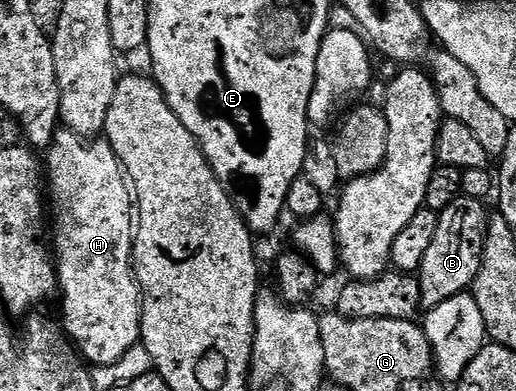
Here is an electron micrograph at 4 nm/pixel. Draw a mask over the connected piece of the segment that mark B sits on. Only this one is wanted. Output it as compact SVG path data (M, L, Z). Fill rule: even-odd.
M458 194L446 209L438 213L436 234L416 273L423 309L435 308L440 306L440 302L448 302L448 298L463 295L473 285L480 270L486 241L486 206L481 200Z

